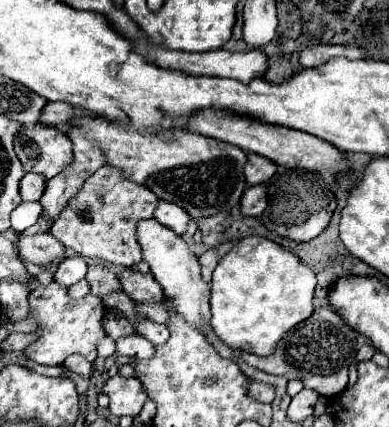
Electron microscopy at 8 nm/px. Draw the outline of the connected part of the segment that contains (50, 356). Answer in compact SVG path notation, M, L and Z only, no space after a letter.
M54 281L48 287L38 285L30 293L28 299L30 299L30 317L42 325L42 329L36 331L40 335L38 343L32 343L24 351L24 355L28 359L32 359L40 365L62 365L64 359L72 353L80 353L88 361L94 361L98 357L96 343L106 335L104 325L102 325L106 307L100 297L86 295L84 299L72 299L72 297L68 297L66 287L62 287Z

